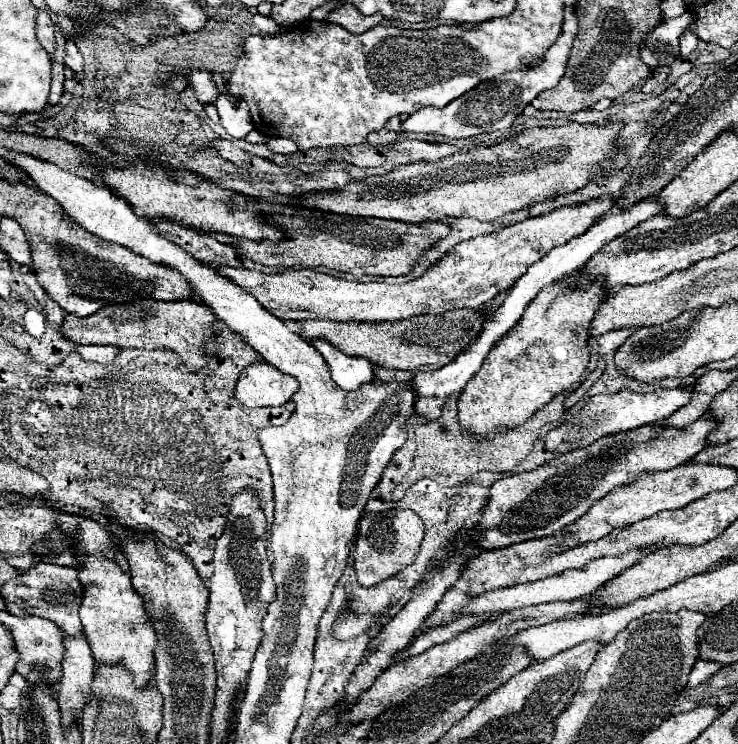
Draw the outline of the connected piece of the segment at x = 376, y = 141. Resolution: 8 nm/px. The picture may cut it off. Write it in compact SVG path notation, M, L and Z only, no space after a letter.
M380 129L380 131L372 131L372 133L368 135L368 141L370 141L372 145L380 147L380 145L386 145L386 143L396 141L396 137L398 137L398 133L388 131L388 129Z

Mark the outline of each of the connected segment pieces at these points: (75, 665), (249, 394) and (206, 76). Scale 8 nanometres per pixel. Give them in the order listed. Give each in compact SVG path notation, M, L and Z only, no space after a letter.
M84 633L74 637L64 635L64 657L62 657L62 679L58 701L64 717L64 725L80 721L84 701L94 673L94 657Z
M268 363L248 365L236 385L236 399L246 407L284 405L298 391L298 381Z
M192 71L190 73L190 85L194 87L198 101L204 105L214 103L220 95L220 91L212 79L212 73L208 73L208 71Z

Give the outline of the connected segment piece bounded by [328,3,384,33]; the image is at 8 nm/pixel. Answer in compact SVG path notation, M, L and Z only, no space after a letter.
M342 5L340 9L334 9L328 15L328 21L342 25L344 29L348 29L350 33L364 33L368 29L372 29L374 25L378 25L384 19L382 13L376 15L362 15L354 5Z

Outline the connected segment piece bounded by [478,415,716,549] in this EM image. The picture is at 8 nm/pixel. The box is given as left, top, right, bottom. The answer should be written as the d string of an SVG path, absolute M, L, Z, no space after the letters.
M702 415L686 427L666 427L664 423L642 425L624 433L604 435L584 449L556 455L534 471L524 471L496 481L478 523L478 529L484 529L480 549L500 549L512 543L562 533L606 493L632 483L638 473L674 469L694 459L696 453L708 445L708 435L714 429L716 421L710 415Z

